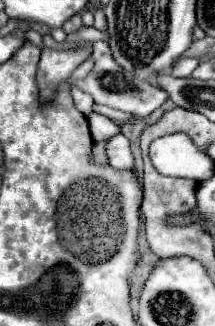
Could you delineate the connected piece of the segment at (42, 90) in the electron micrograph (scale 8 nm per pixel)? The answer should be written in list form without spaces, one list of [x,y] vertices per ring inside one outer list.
[[[82,45],[70,51],[44,49],[38,63],[38,75],[36,75],[40,99],[44,103],[50,103],[60,83],[64,83],[72,75],[72,71],[90,57],[90,53],[92,53],[92,45]]]

